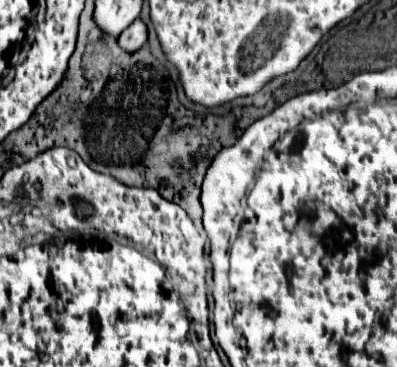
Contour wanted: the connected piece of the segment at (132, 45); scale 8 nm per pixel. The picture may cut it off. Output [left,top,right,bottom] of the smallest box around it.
[118,19,148,51]

